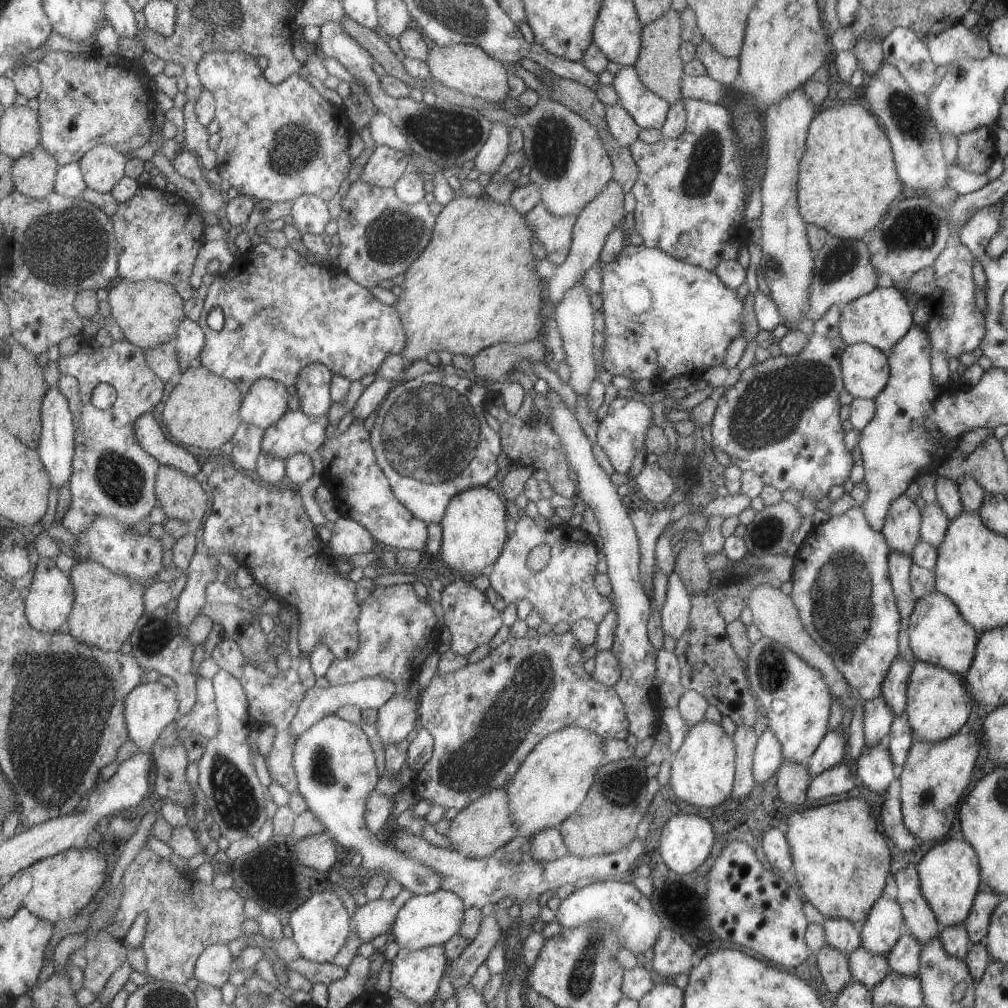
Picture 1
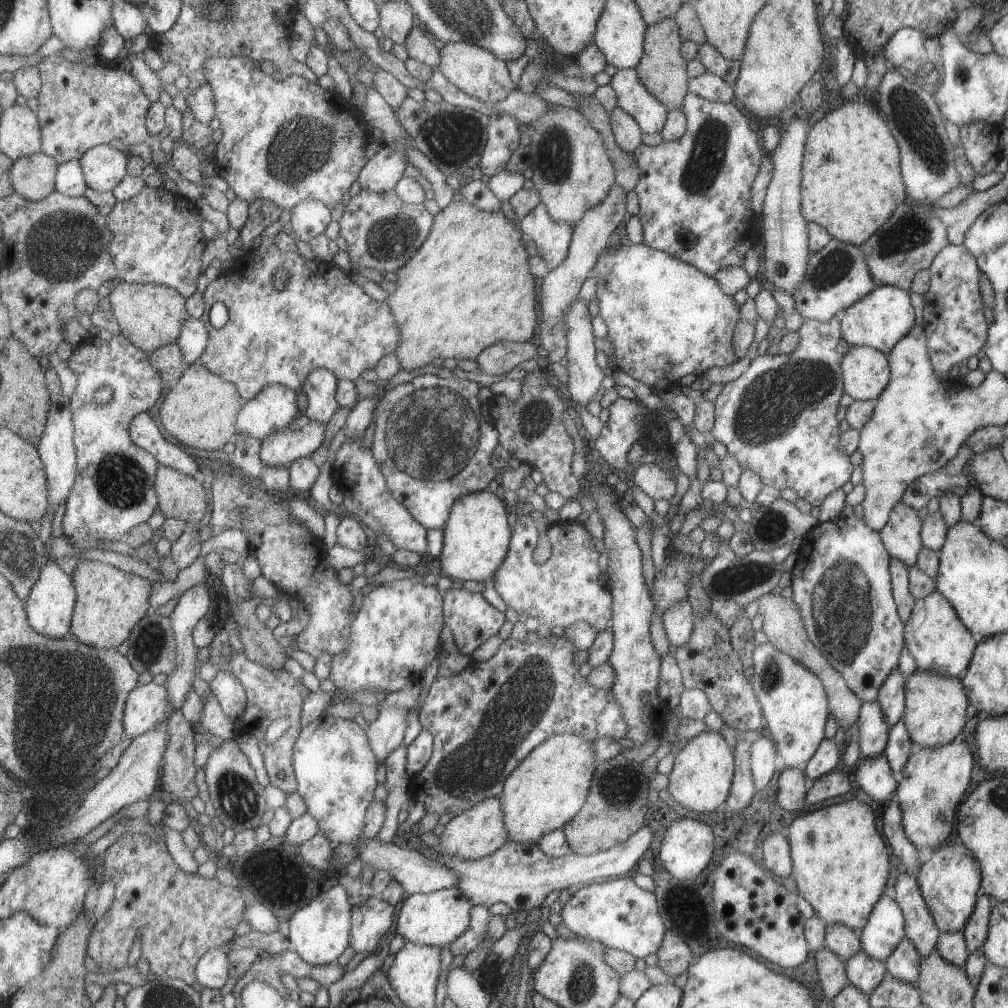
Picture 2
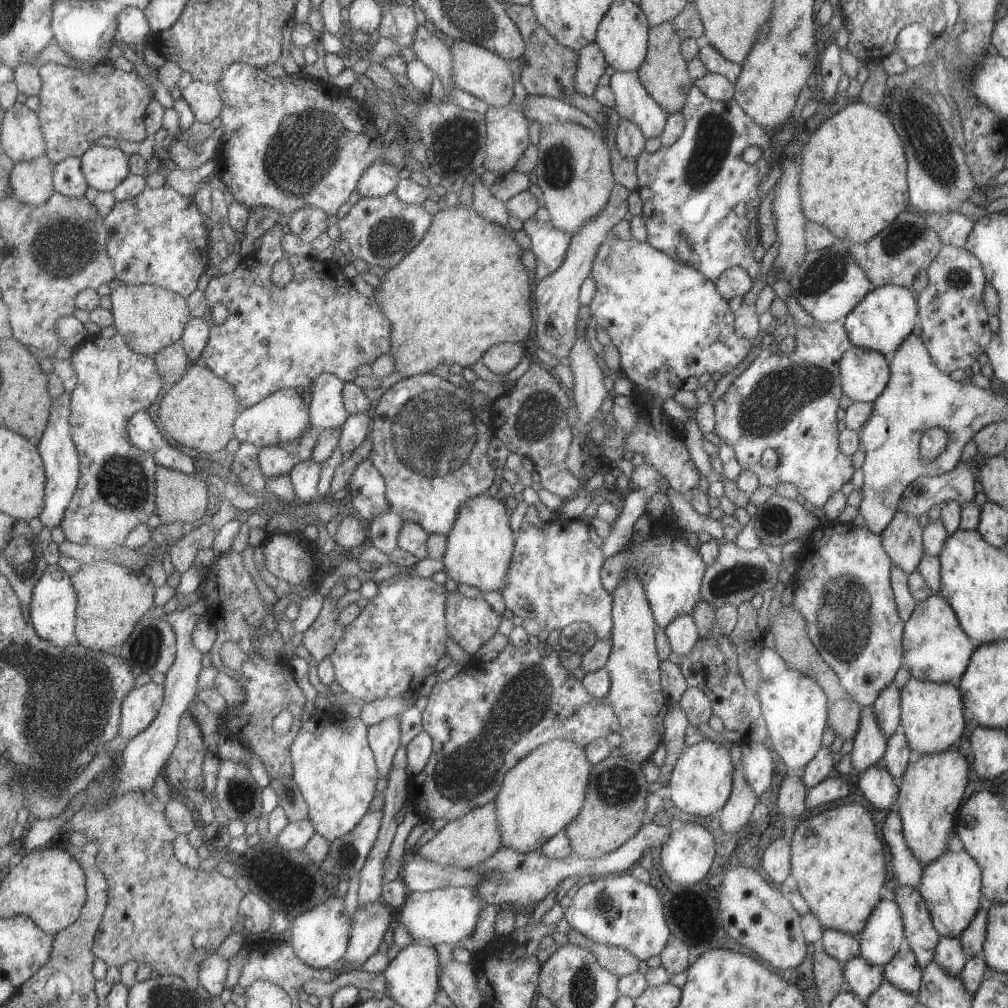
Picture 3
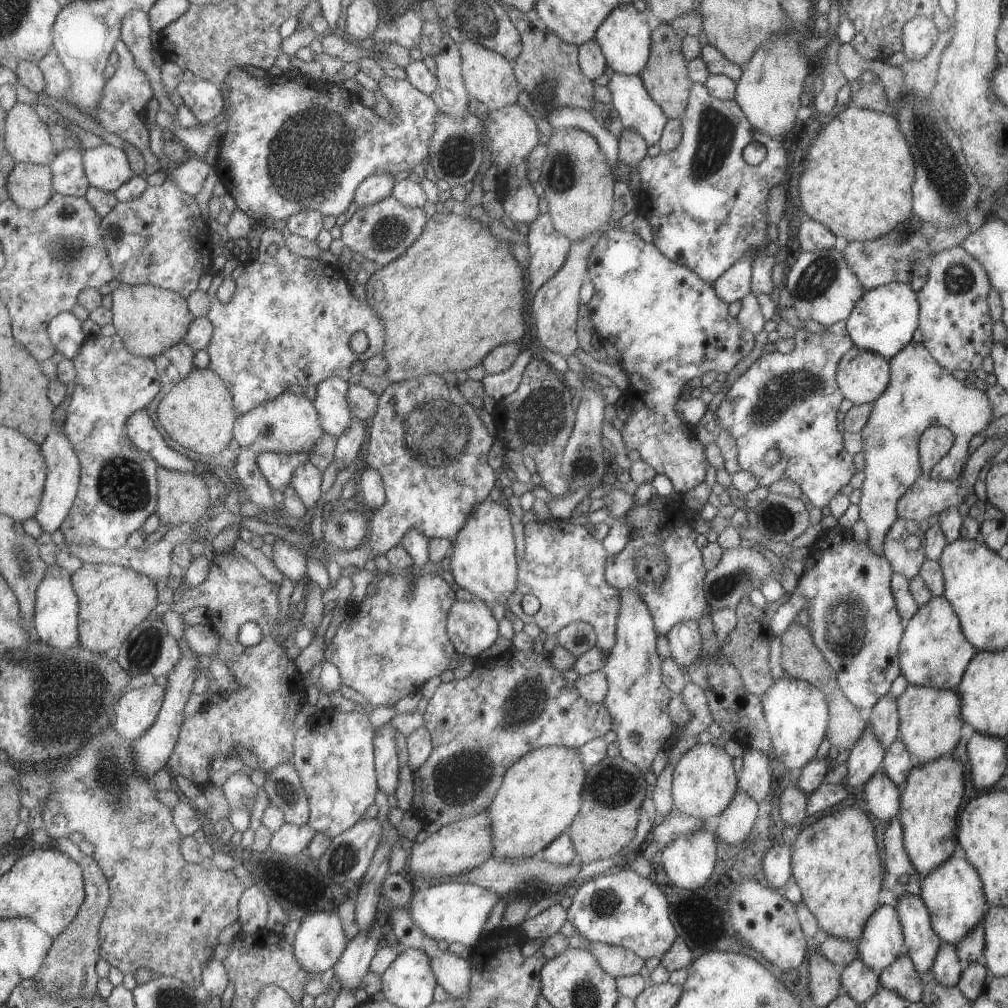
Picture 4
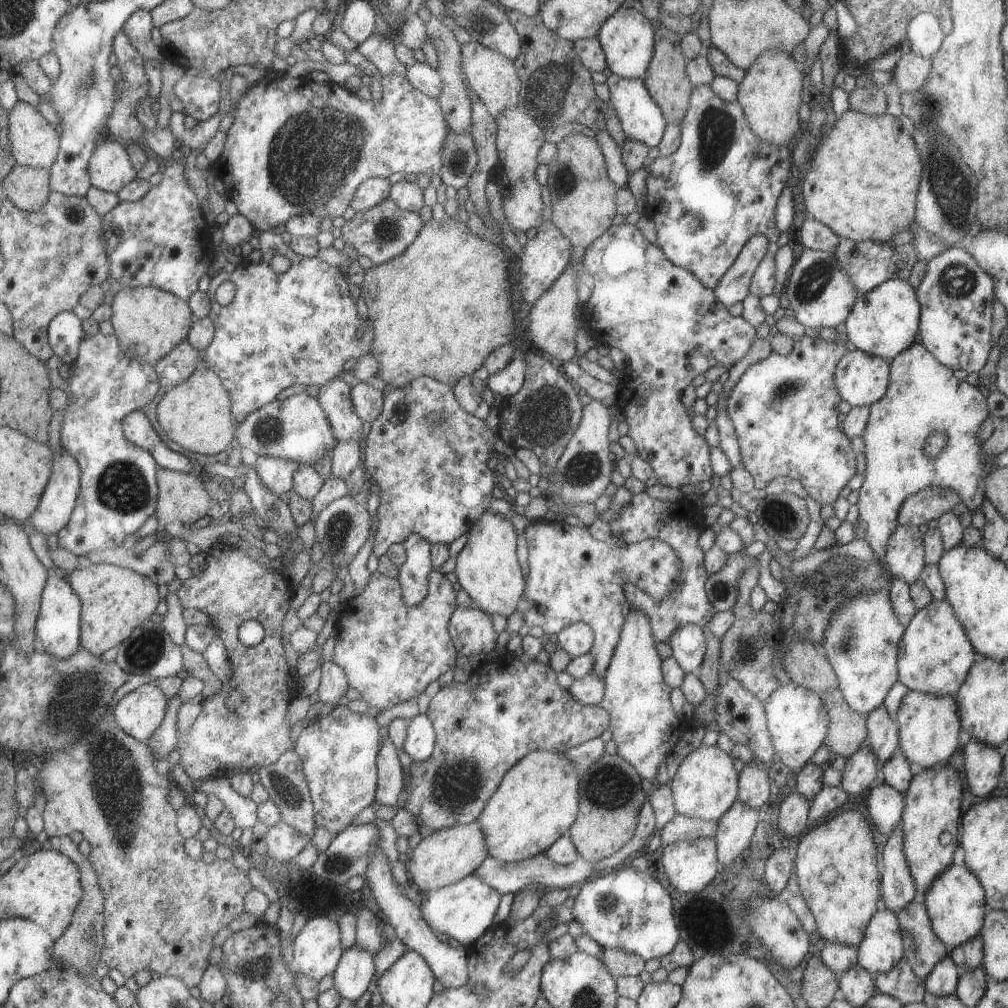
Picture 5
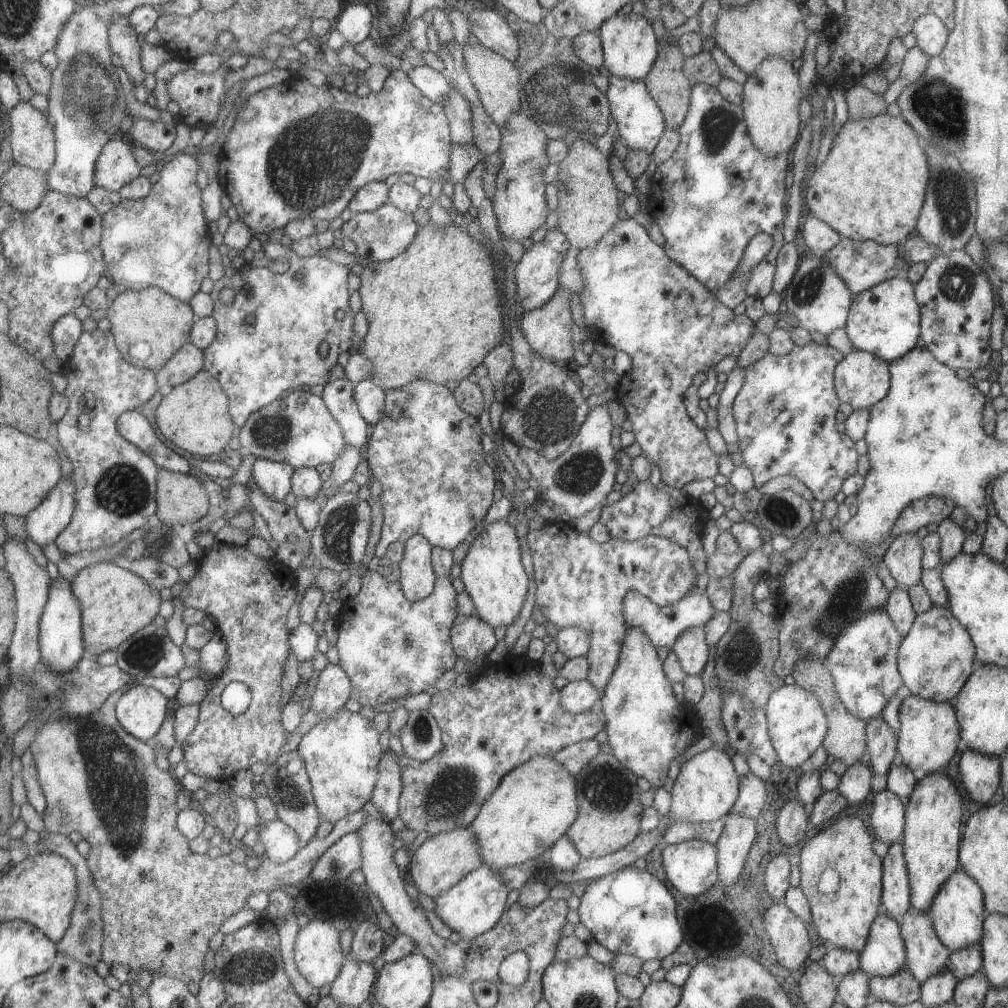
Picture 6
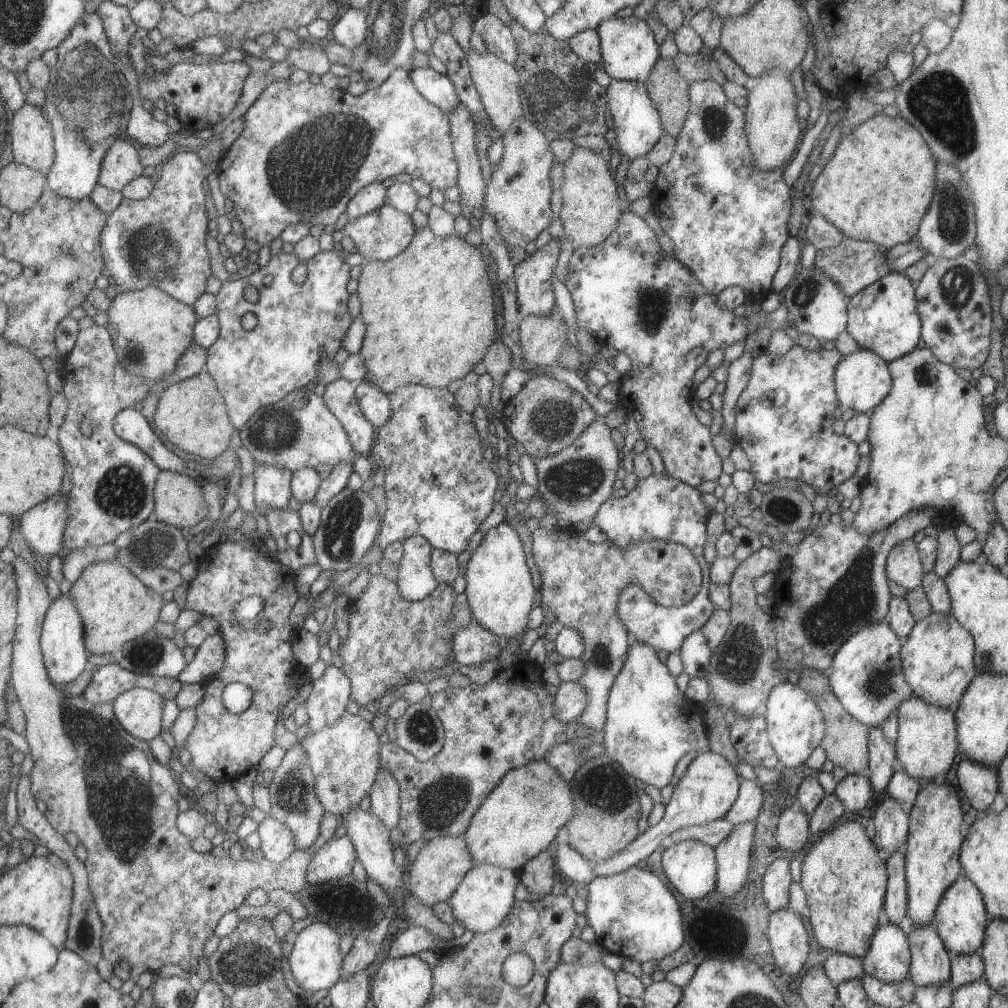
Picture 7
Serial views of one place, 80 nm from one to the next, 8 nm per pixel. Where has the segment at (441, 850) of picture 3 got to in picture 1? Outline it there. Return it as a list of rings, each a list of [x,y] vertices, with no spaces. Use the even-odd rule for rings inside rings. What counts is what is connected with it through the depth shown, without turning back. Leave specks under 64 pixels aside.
[[[504,788],[491,790],[489,794],[483,794],[481,798],[477,798],[469,806],[459,810],[455,818],[451,820],[451,826],[446,834],[449,844],[451,844],[451,850],[468,859],[488,856],[516,836],[517,830],[511,822]]]

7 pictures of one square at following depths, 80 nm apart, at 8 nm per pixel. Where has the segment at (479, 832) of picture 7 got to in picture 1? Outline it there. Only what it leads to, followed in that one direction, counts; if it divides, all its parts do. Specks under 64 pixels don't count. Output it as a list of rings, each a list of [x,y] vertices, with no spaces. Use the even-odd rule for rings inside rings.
[[[567,727],[543,738],[505,784],[507,808],[518,837],[531,838],[539,830],[557,827],[583,802],[603,765],[603,740],[583,728]]]

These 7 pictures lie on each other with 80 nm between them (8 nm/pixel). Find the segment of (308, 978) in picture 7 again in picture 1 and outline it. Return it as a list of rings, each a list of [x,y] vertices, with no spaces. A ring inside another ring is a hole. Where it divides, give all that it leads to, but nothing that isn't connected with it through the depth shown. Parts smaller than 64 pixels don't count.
[[[334,890],[315,894],[305,905],[292,912],[289,925],[301,956],[315,963],[332,963],[347,944],[353,929],[352,917],[347,914],[341,896]]]

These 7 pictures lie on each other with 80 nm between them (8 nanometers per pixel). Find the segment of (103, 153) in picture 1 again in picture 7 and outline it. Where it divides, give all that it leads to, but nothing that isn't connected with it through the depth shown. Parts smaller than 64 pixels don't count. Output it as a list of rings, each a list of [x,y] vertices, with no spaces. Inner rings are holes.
[[[120,139],[115,142],[103,163],[99,185],[103,184],[115,192],[123,191],[143,174],[144,167],[139,149],[127,140]]]

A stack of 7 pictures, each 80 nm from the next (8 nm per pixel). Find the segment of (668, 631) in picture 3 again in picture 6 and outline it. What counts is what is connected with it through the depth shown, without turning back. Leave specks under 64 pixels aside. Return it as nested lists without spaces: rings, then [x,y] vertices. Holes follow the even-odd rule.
[[[701,627],[683,630],[675,639],[671,650],[686,675],[699,676],[708,657],[708,645]]]

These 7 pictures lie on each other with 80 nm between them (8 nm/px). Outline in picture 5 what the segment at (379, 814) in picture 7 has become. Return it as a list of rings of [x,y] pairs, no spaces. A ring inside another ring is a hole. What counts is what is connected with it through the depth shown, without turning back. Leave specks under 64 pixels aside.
[[[387,738],[378,750],[378,792],[375,793],[377,804],[393,806],[401,787],[403,786],[403,772],[399,765],[396,748]]]

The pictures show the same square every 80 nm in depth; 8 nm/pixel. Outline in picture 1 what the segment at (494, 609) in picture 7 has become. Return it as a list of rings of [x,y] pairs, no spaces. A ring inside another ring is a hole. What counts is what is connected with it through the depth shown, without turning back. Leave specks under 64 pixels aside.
[[[477,486],[455,494],[445,508],[439,525],[442,529],[440,567],[457,571],[462,578],[487,574],[502,552],[506,539],[505,521],[508,519],[506,504],[498,490]]]

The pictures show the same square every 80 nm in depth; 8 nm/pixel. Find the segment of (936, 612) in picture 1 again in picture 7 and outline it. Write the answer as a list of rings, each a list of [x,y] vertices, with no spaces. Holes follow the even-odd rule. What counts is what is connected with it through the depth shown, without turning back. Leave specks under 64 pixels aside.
[[[931,612],[927,618],[915,621],[899,650],[901,668],[912,694],[931,706],[947,708],[952,713],[957,710],[959,698],[975,676],[974,655],[972,637],[950,613],[941,615]]]

